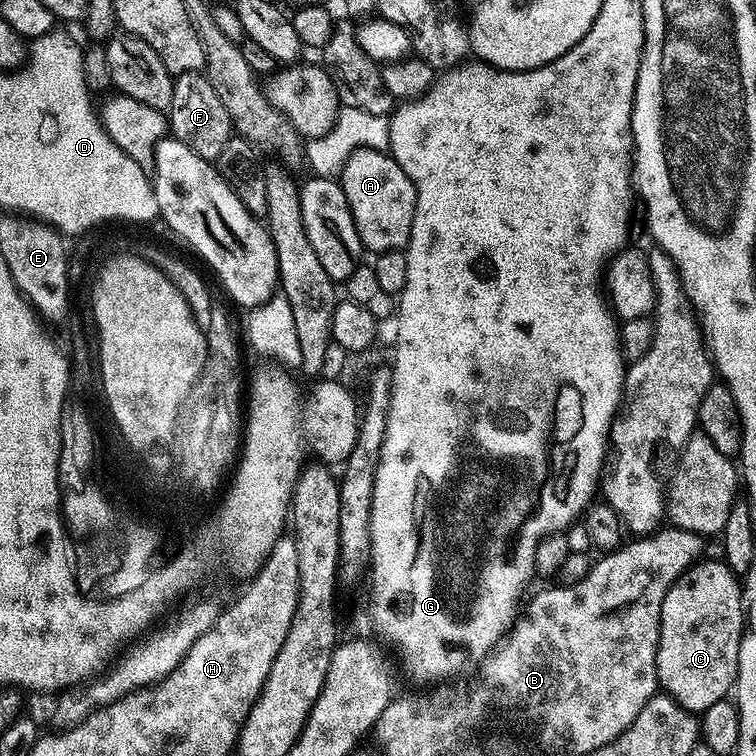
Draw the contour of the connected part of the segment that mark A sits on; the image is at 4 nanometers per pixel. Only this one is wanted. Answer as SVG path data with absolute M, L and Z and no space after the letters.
M359 148L346 158L338 179L346 194L361 245L367 251L369 248L372 254L407 249L410 226L416 213L416 191L414 182L406 170L398 166L396 159L378 148Z

